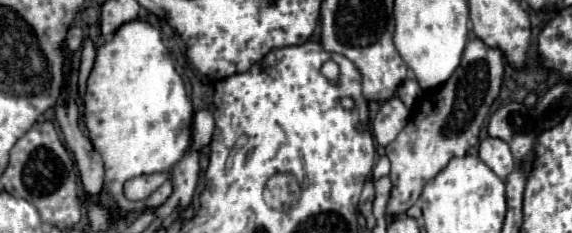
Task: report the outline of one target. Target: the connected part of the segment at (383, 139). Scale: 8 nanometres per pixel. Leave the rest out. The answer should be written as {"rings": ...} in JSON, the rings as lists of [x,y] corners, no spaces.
{"rings":[[[399,97],[385,101],[373,121],[373,135],[379,145],[389,145],[401,127],[405,127],[405,119],[409,119],[409,109],[403,105]]]}

